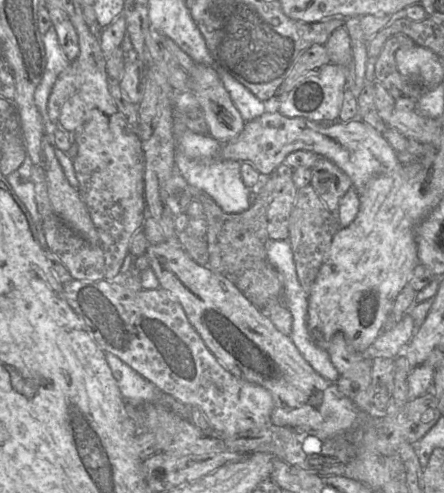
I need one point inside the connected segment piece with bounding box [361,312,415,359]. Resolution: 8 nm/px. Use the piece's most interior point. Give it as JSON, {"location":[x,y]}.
{"location":[391,343]}

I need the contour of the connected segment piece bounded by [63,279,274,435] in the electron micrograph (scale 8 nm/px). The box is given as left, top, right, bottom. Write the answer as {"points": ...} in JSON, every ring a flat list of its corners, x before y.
{"points":[[78,280,63,283,64,296,81,319,85,330,104,352,112,353,160,392,170,394,184,405,196,405,204,412,209,428,229,435,260,429,270,424,274,402,264,387,237,378,226,370,207,348,200,335,190,324,181,304,166,290,141,289,132,291,119,280]]}

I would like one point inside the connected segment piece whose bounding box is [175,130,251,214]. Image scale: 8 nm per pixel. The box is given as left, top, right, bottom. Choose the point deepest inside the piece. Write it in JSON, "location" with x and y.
{"location":[198,159]}

